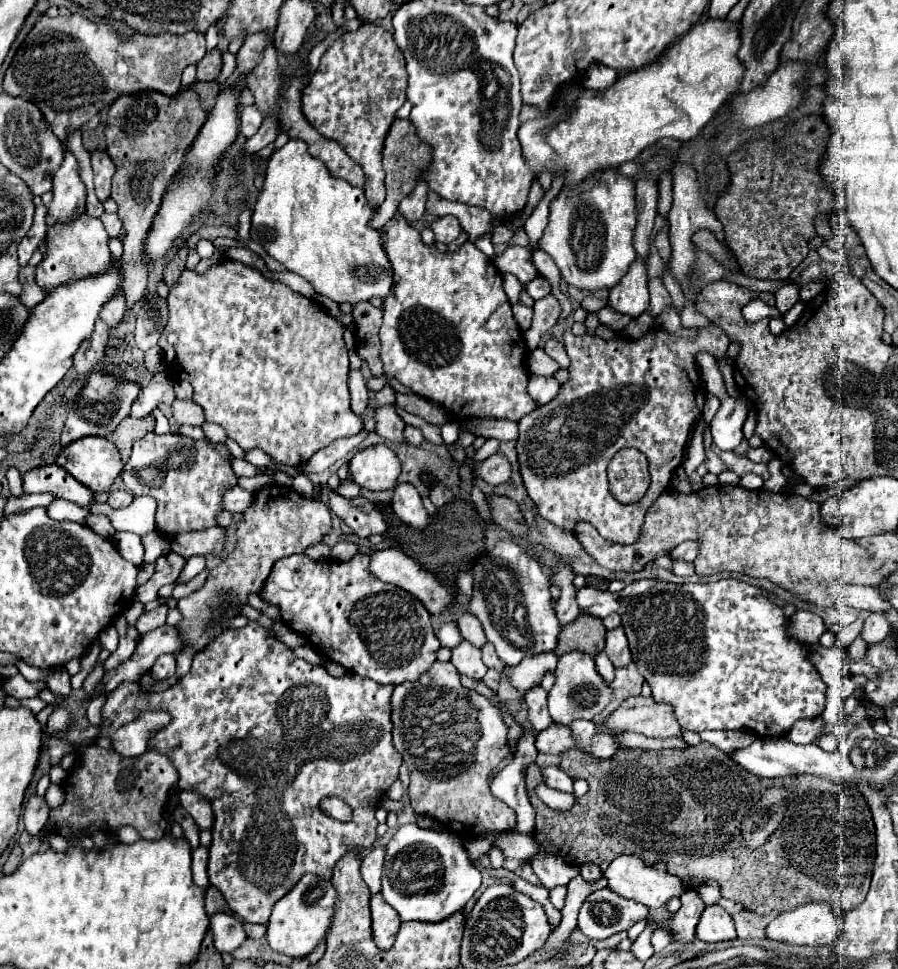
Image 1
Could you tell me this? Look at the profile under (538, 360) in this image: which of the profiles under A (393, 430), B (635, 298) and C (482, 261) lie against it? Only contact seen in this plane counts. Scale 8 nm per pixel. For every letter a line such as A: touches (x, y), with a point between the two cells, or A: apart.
A: apart
B: apart
C: touches (526, 363)

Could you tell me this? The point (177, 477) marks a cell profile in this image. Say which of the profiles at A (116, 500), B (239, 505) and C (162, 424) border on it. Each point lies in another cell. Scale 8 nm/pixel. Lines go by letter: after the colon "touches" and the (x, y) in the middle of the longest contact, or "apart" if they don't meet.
A: touches (128, 492)
B: touches (224, 494)
C: touches (160, 433)

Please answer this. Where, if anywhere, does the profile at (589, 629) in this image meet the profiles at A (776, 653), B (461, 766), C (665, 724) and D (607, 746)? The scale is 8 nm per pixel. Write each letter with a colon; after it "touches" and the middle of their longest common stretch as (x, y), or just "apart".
A: touches (591, 614)
B: apart
C: apart
D: apart

